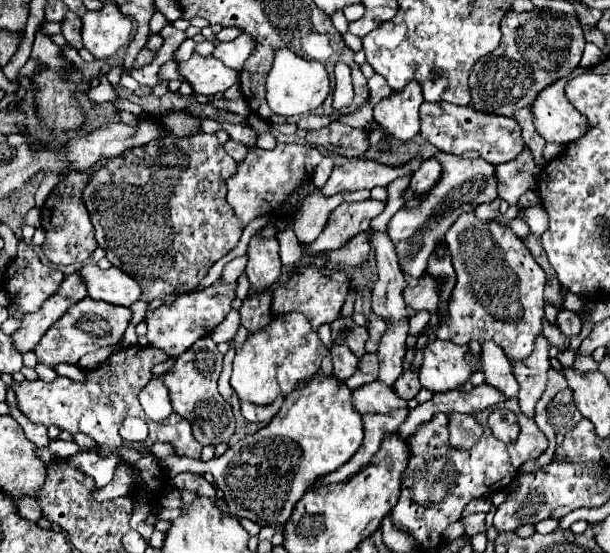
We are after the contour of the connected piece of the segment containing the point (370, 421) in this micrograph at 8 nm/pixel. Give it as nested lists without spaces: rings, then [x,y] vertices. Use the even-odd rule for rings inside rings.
[[[409,409],[389,411],[389,413],[385,413],[385,415],[379,415],[379,413],[361,415],[365,439],[363,439],[363,445],[359,447],[357,455],[353,455],[353,459],[349,459],[349,463],[345,463],[345,467],[341,467],[341,471],[337,471],[337,475],[329,475],[329,479],[321,479],[321,483],[315,483],[315,487],[325,485],[325,483],[345,481],[345,479],[353,477],[357,471],[361,471],[361,467],[365,467],[365,465],[369,463],[369,459],[379,451],[381,439],[383,439],[385,435],[397,431],[399,425],[405,421],[407,413],[409,413]]]

